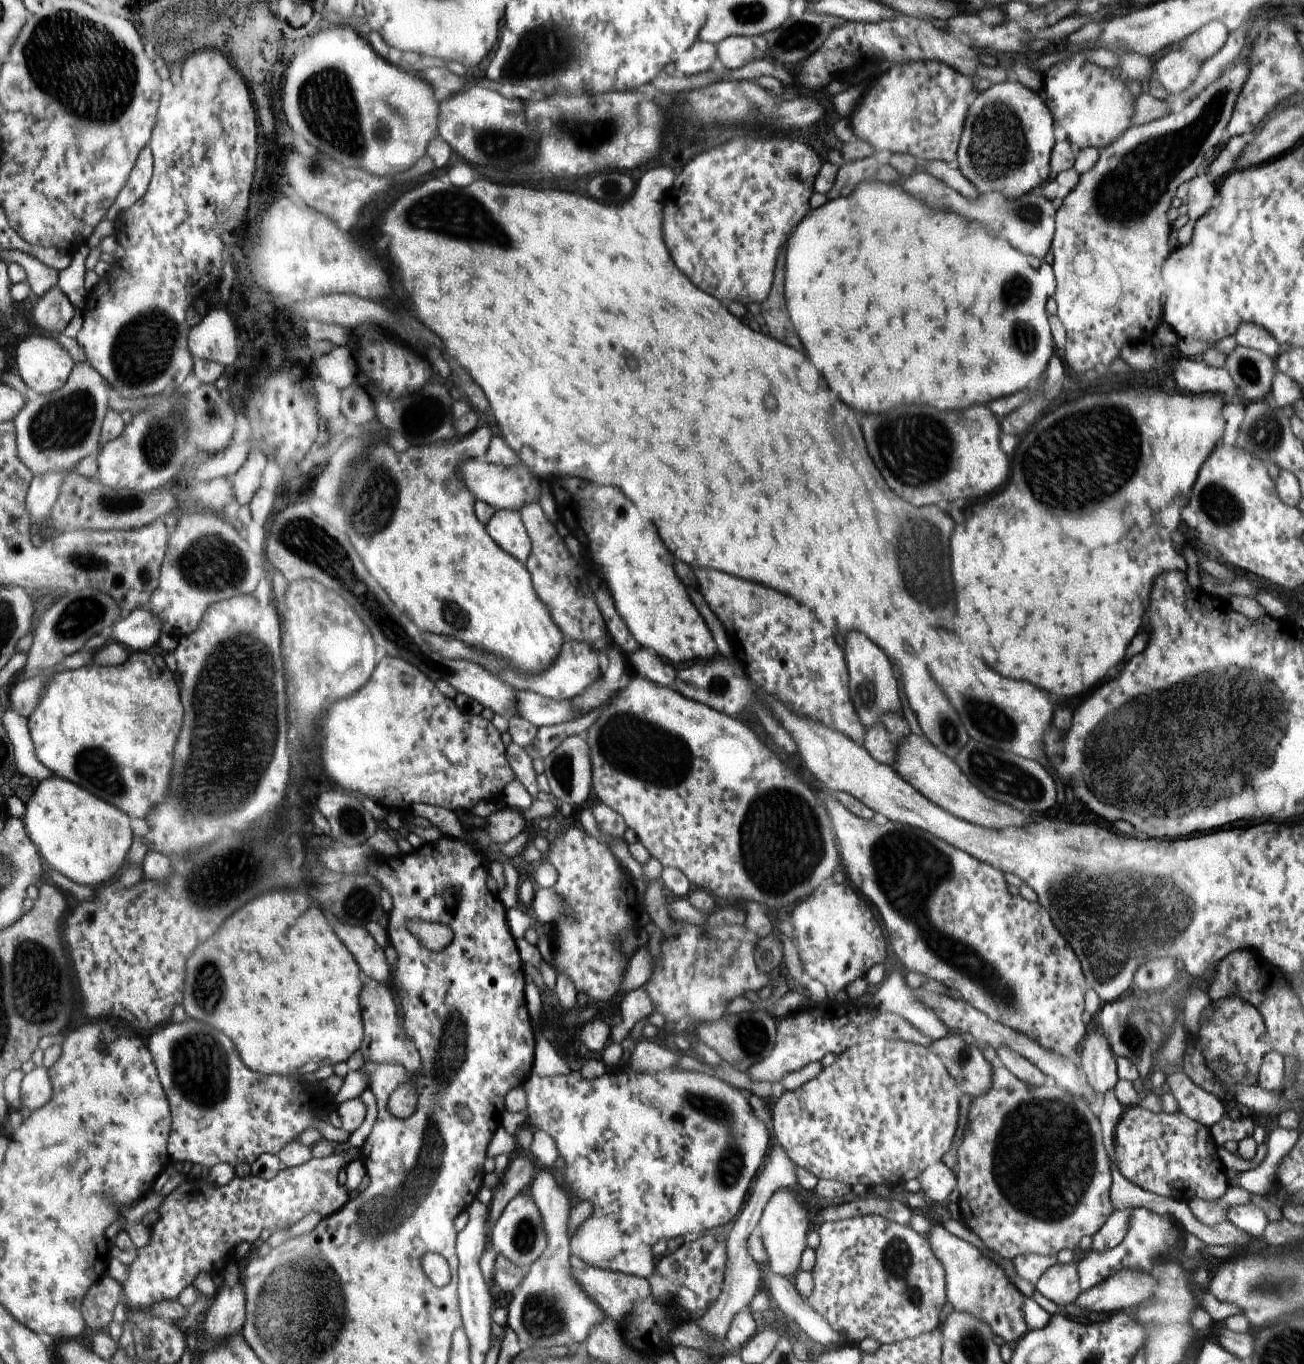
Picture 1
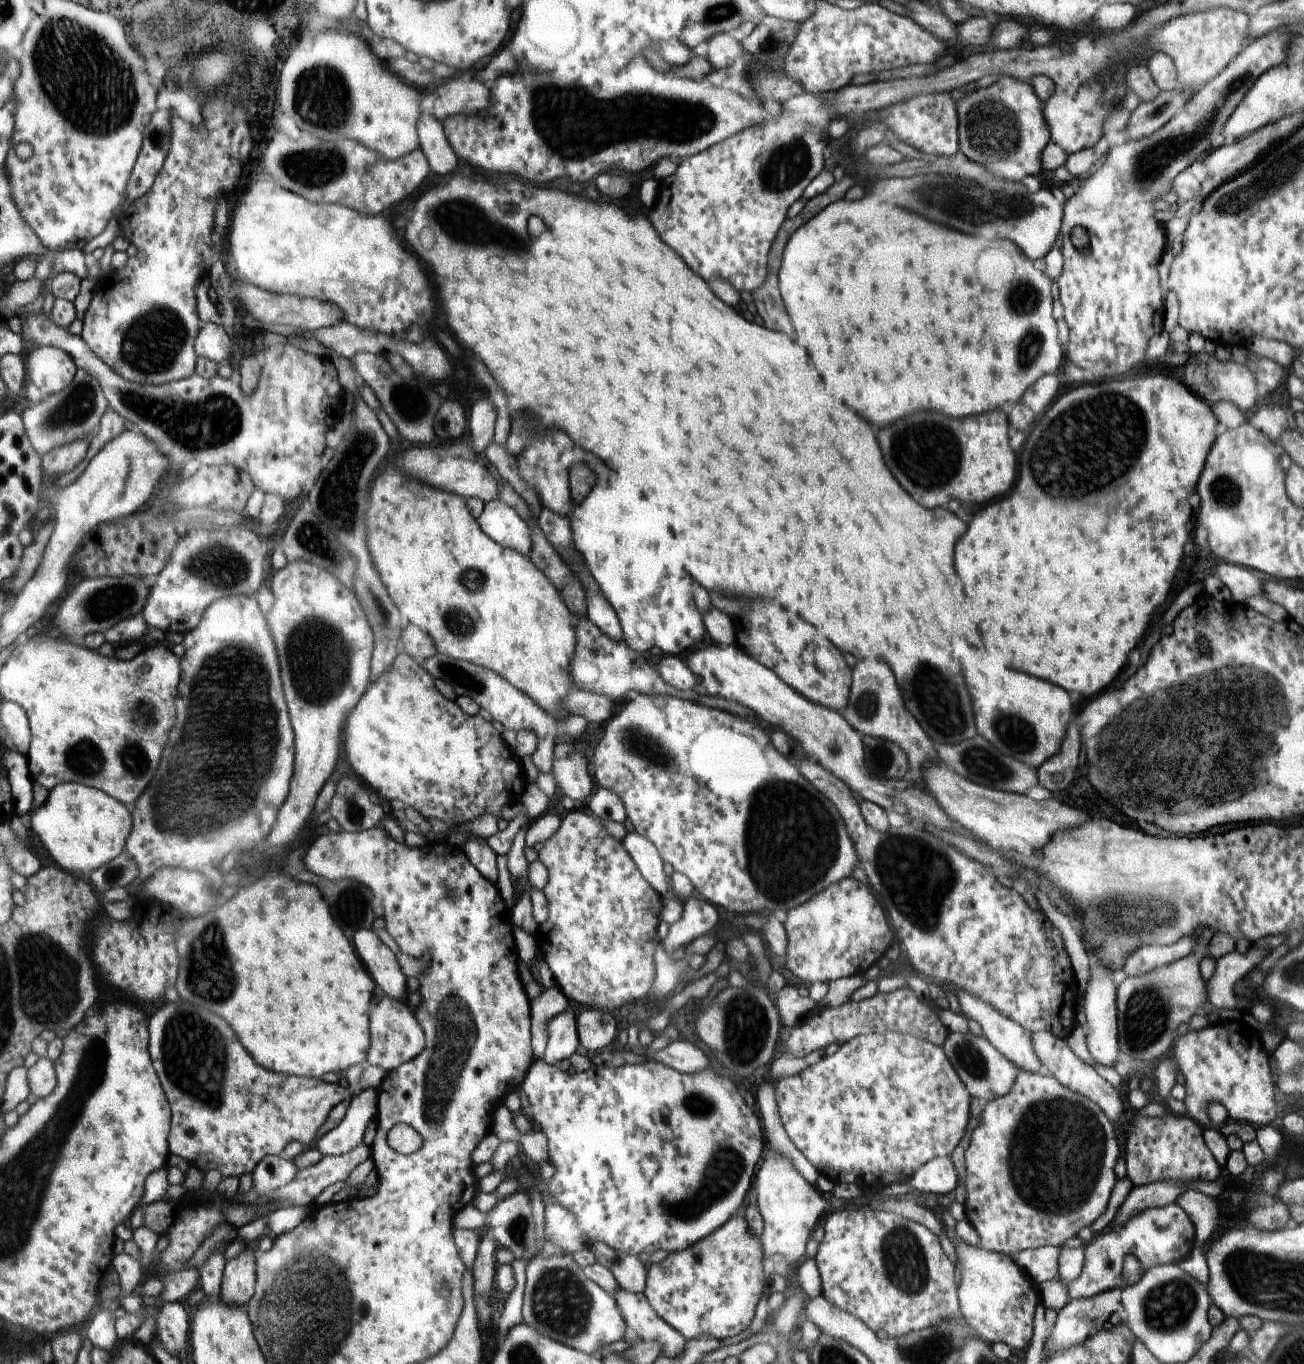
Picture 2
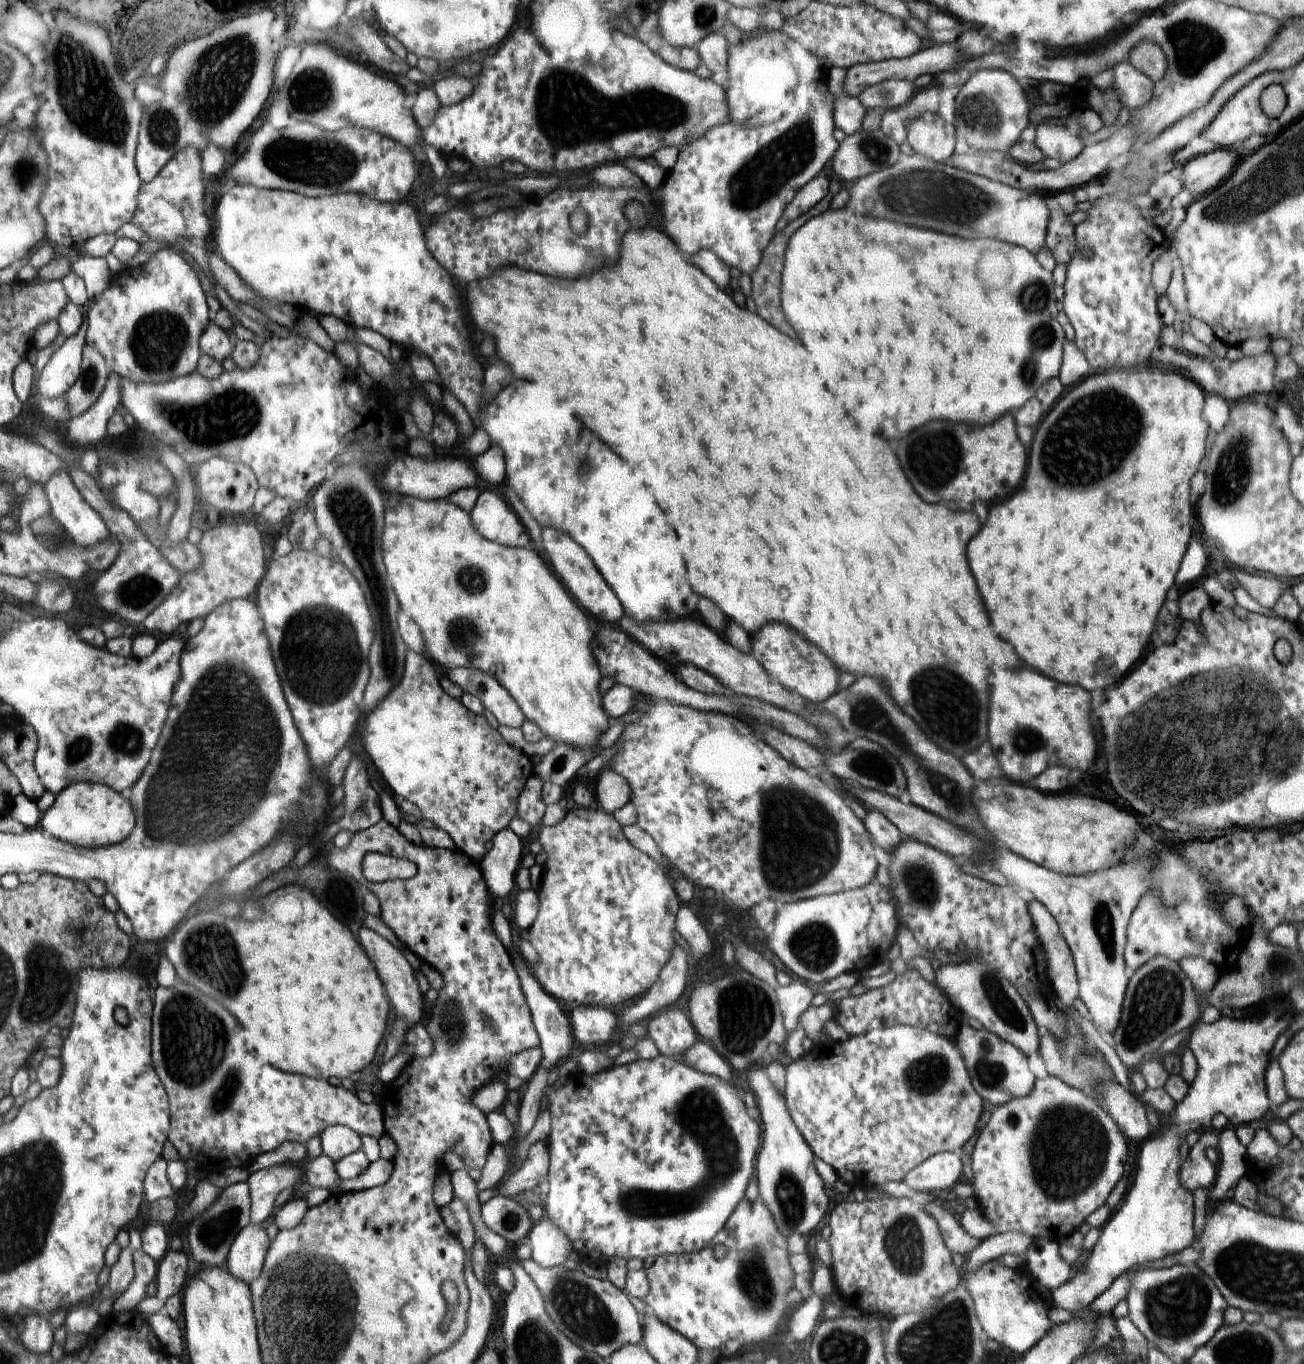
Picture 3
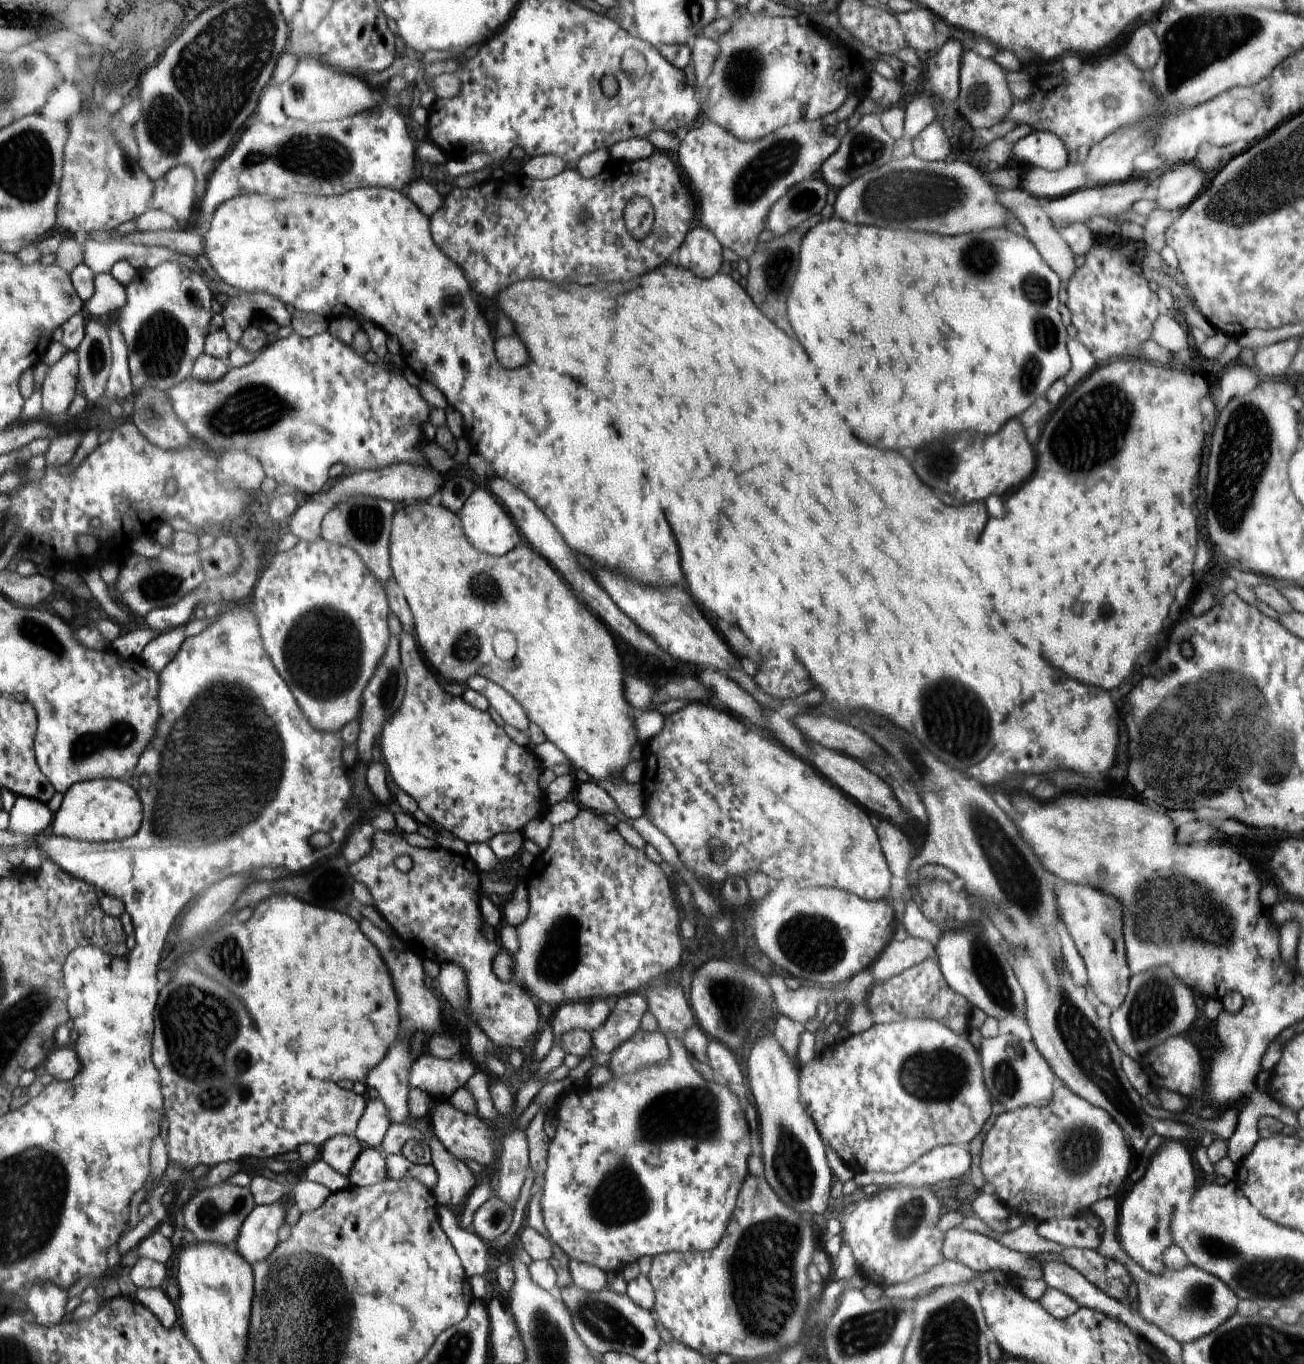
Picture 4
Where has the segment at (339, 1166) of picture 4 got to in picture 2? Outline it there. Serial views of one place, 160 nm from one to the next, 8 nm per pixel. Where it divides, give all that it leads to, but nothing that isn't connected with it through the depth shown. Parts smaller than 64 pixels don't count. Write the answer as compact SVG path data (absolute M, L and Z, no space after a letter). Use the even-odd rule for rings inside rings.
M368 1088L351 1098L346 1116L338 1126L314 1142L323 1156L342 1156L363 1143L366 1126L377 1117L377 1092Z

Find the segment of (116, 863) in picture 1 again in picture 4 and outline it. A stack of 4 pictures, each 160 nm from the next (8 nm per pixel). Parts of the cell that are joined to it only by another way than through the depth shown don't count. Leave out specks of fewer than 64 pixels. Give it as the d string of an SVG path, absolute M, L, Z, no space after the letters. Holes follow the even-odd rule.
M94 779L77 782L63 794L60 808L53 814L51 825L54 835L91 843L103 843L123 841L125 838L134 836L139 832L142 820L143 803L139 799L139 794L135 791L135 786L130 786L130 784L116 779Z

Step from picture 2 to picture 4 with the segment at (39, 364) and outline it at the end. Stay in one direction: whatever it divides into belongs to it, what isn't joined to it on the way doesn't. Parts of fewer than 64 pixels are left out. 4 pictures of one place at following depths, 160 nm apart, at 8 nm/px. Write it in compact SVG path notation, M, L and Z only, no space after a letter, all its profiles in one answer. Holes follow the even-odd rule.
M66 350L44 375L41 384L42 409L48 414L64 414L78 393L78 354Z

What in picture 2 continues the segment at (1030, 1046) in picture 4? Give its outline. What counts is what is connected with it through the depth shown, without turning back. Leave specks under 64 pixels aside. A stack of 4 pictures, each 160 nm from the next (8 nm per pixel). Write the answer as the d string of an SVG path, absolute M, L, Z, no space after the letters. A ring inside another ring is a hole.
M950 1031L941 1048L950 1064L954 1066L954 1070L971 1098L988 1103L1005 1096L1012 1090L1020 1068L999 1054L998 1050L985 1037L974 1036L970 1031L966 1033Z

